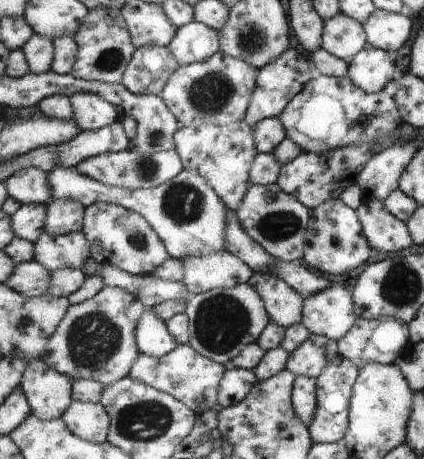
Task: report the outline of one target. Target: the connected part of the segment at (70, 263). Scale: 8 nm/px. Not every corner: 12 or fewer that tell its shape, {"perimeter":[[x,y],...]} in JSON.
{"perimeter":[[46,231],[36,260],[50,271],[80,269],[93,257],[84,232]]}

